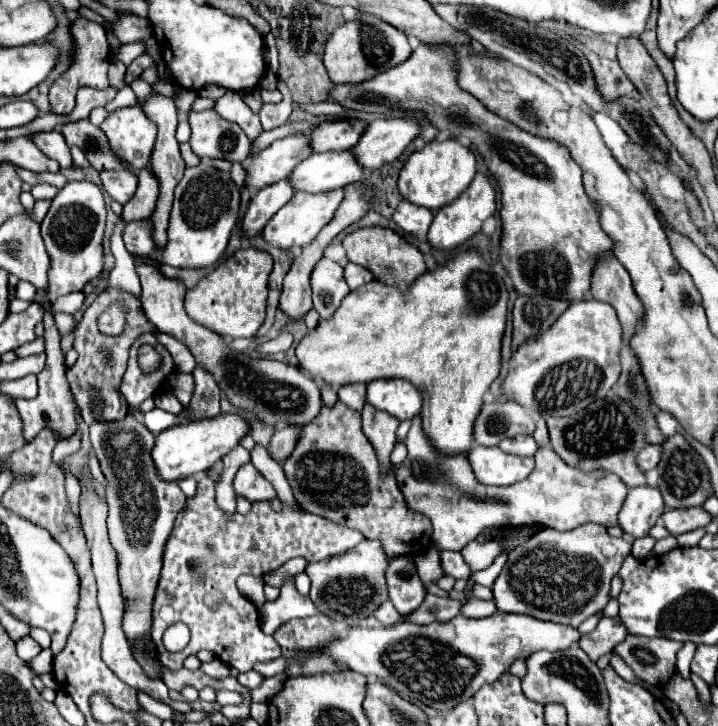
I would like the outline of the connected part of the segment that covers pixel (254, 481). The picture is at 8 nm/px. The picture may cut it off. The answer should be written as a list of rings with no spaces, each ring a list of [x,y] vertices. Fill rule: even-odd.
[[[249,462],[239,468],[239,472],[233,478],[233,490],[237,496],[247,498],[249,502],[261,502],[269,500],[271,508],[275,512],[281,512],[281,502],[273,490],[273,486],[255,470],[255,466]]]

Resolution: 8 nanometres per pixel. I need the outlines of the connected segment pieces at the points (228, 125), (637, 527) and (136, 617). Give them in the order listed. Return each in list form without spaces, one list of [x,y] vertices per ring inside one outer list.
[[[213,110],[191,112],[189,124],[195,132],[195,154],[199,158],[243,162],[251,154],[251,140],[245,132],[237,124],[223,120]]]
[[[651,486],[631,488],[619,512],[619,526],[631,538],[643,538],[655,526],[663,510],[665,510],[665,504],[661,508],[659,488],[651,488]]]
[[[127,416],[119,422],[95,422],[89,426],[91,444],[107,478],[109,504],[109,538],[117,552],[119,582],[125,598],[123,630],[131,640],[145,636],[151,630],[151,600],[159,580],[163,546],[171,534],[175,516],[185,506],[185,494],[177,482],[163,482],[151,460],[155,436],[141,424],[139,418]]]

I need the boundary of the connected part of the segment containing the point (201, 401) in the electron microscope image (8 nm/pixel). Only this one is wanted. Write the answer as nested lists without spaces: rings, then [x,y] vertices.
[[[197,366],[193,370],[195,378],[195,388],[193,388],[193,398],[185,406],[187,420],[189,422],[201,422],[219,416],[219,388],[215,380],[211,380],[211,374]]]

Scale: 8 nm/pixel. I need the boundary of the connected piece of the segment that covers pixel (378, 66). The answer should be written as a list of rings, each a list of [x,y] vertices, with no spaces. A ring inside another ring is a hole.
[[[357,14],[353,22],[345,22],[341,28],[335,28],[325,44],[325,68],[333,84],[361,84],[371,80],[377,72],[385,72],[401,62],[405,62],[411,54],[411,46],[407,38],[397,32],[391,24],[377,20],[375,16]]]

